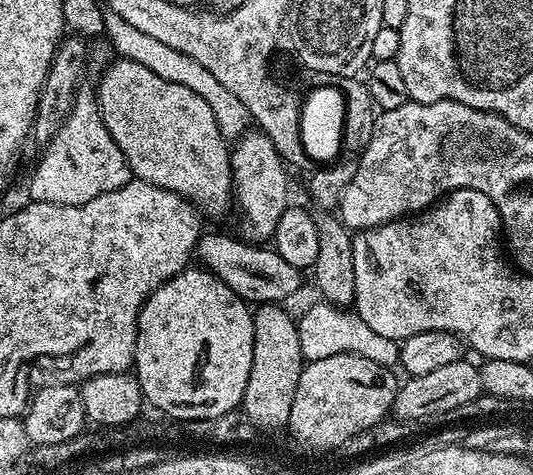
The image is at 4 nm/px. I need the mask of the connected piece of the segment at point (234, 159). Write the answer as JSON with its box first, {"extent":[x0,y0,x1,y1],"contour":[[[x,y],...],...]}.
{"extent":[229,132,291,244],"contour":[[[246,132],[236,139],[232,143],[229,159],[233,169],[233,196],[236,209],[241,209],[244,237],[257,244],[264,243],[272,239],[279,216],[283,216],[285,209],[291,205],[287,163],[279,156],[269,137],[260,132]]]}

